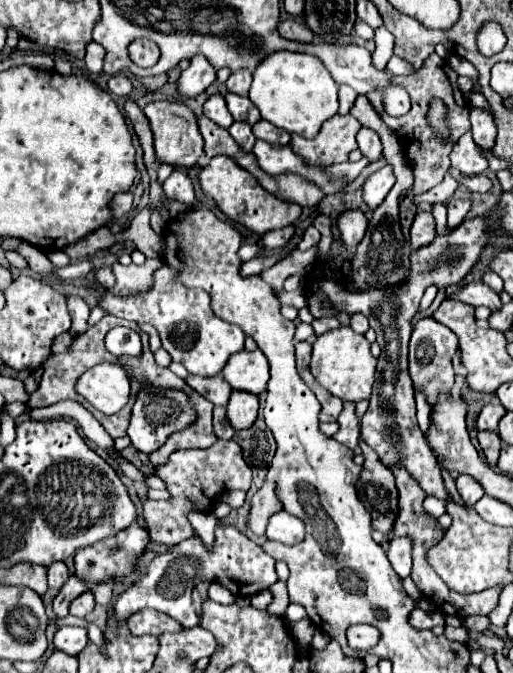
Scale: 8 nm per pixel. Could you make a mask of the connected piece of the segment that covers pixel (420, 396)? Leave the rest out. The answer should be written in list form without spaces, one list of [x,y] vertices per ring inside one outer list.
[[[416,389],[414,397],[416,397],[416,409],[418,409],[418,425],[426,433],[428,423],[430,423],[430,419],[428,419],[430,417],[430,403],[428,403],[428,399],[426,399],[422,389]]]

